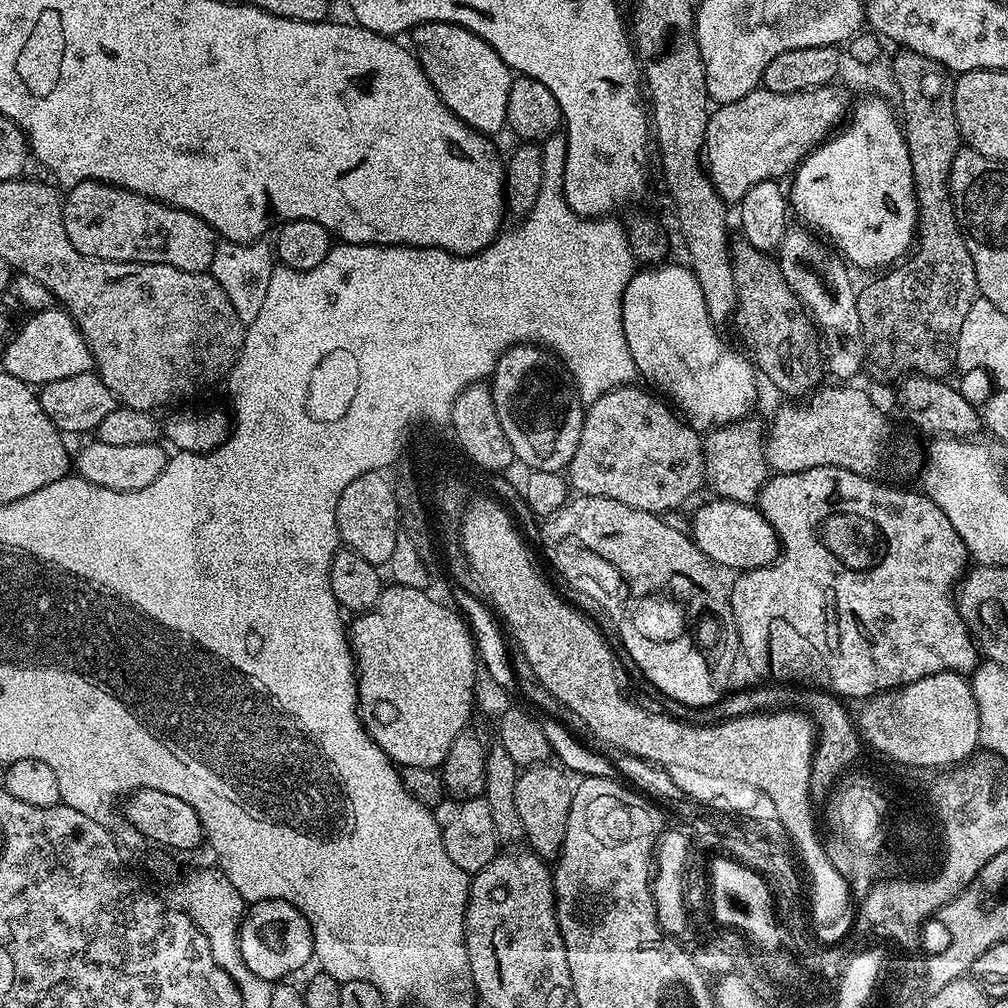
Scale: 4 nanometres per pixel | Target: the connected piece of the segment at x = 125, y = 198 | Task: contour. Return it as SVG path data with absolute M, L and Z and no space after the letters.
M84 180L81 184L71 185L67 192L63 201L66 238L70 238L78 254L114 262L165 264L191 272L209 271L218 237L216 231L205 220L198 218L192 212L185 212L183 208L172 208L161 200L151 200L148 196L130 191L129 188L119 188L116 184L103 184L101 180Z

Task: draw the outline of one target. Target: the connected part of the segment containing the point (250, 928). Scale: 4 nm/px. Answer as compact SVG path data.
M257 900L245 911L240 924L242 958L258 978L280 982L291 972L304 968L314 960L312 931L306 918L290 902L283 900Z

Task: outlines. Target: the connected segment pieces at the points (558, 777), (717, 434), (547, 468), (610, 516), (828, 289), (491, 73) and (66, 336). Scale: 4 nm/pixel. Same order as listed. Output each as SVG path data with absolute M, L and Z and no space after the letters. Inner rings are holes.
M545 762L525 767L517 775L514 786L514 803L518 805L518 815L522 817L524 840L527 847L545 862L555 861L564 845L574 787L573 781L568 781L569 773L563 767L551 768L550 765Z
M745 418L733 424L724 424L711 429L703 437L704 478L707 487L712 487L721 500L733 500L739 504L752 504L760 495L760 489L768 480L770 469L764 457L766 428L762 423Z
M513 344L500 356L490 374L490 387L502 434L510 438L512 455L534 472L563 473L578 450L585 405L563 363L535 344Z
M573 495L568 503L563 504L557 512L550 514L544 521L544 540L547 543L560 543L563 540L580 537L585 544L600 552L601 556L607 556L613 560L613 566L618 574L629 576L635 593L650 594L651 592L663 592L678 590L682 600L694 602L706 602L708 600L708 614L718 614L726 608L726 600L720 595L725 595L726 584L720 580L712 580L718 573L717 565L709 560L706 554L697 546L695 540L687 531L670 526L663 515L646 510L638 510L634 506L626 506L614 498L605 496Z
M790 226L778 249L778 263L782 278L794 290L805 308L808 309L817 329L822 345L822 355L829 373L837 376L837 381L848 382L866 360L864 336L860 332L860 315L856 298L857 285L852 285L848 277L849 265L815 231L807 227Z
M454 23L417 24L411 36L414 55L447 108L473 131L494 136L503 130L514 76L497 51L482 37Z
M59 306L33 312L21 326L20 332L13 331L7 344L3 345L3 371L30 386L43 386L58 378L74 378L74 374L93 371L92 352L78 326Z

